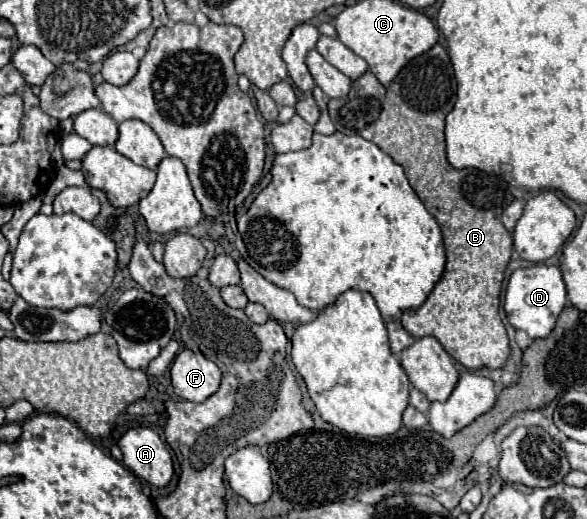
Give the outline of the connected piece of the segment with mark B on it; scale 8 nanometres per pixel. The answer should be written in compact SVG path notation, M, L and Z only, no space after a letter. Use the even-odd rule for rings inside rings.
M434 45L424 55L410 61L410 65L396 77L390 87L380 85L380 93L372 93L372 73L366 71L360 79L352 83L348 97L330 99L328 111L336 131L344 135L362 135L364 139L376 143L384 153L388 153L394 163L404 167L412 189L422 199L428 213L438 221L446 245L446 271L434 291L428 295L422 307L406 311L402 315L402 327L414 337L436 337L442 347L464 367L476 371L482 367L502 369L510 357L510 343L500 319L500 289L504 279L504 269L508 267L512 255L512 233L504 229L500 213L506 205L506 181L498 175L488 175L478 169L458 171L446 161L444 151L444 121L456 103L456 77L450 57L442 45ZM424 69L422 77L418 71Z

